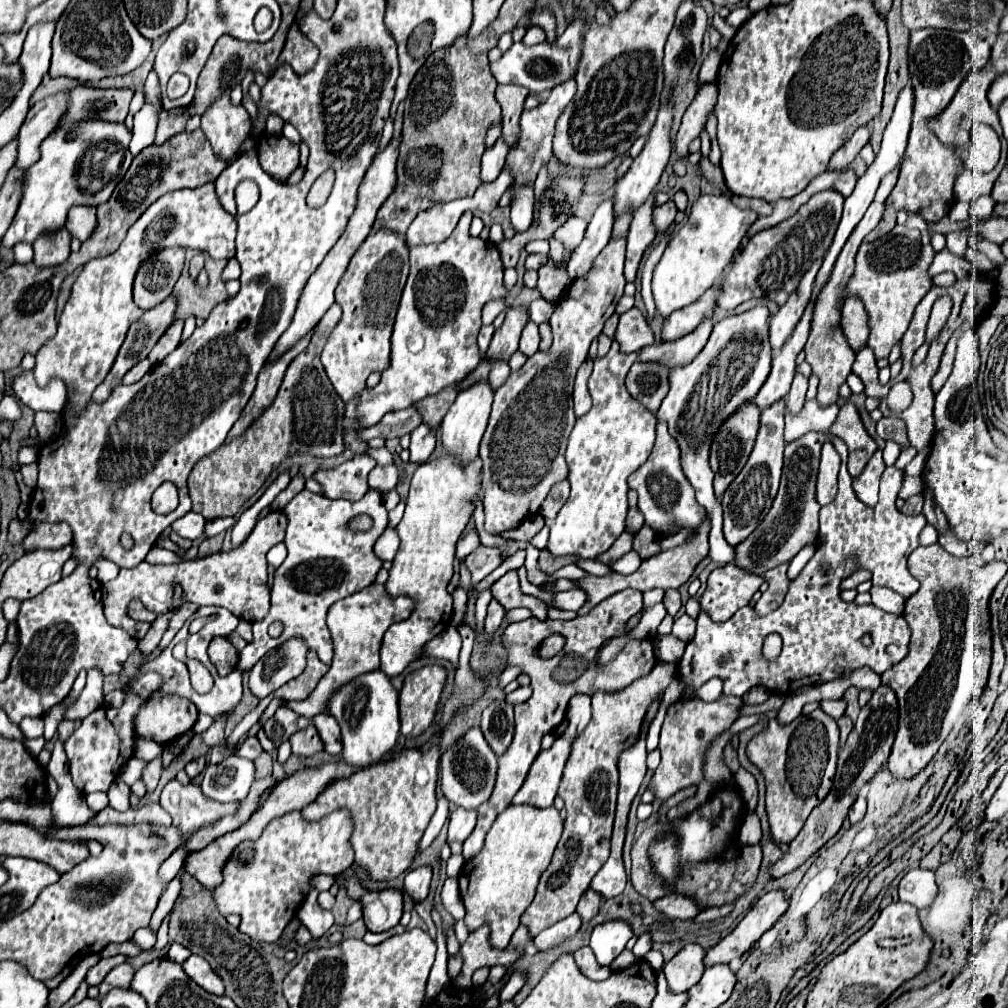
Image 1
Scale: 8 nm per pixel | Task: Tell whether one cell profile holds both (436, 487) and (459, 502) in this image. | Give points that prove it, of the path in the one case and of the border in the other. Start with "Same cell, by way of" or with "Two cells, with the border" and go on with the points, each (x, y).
Same cell, by way of (452, 488)

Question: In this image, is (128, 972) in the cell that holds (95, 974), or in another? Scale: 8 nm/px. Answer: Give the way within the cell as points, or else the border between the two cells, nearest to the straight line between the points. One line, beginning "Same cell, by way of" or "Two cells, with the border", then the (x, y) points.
Two cells, with the border (98, 986), (114, 967), (126, 962)

